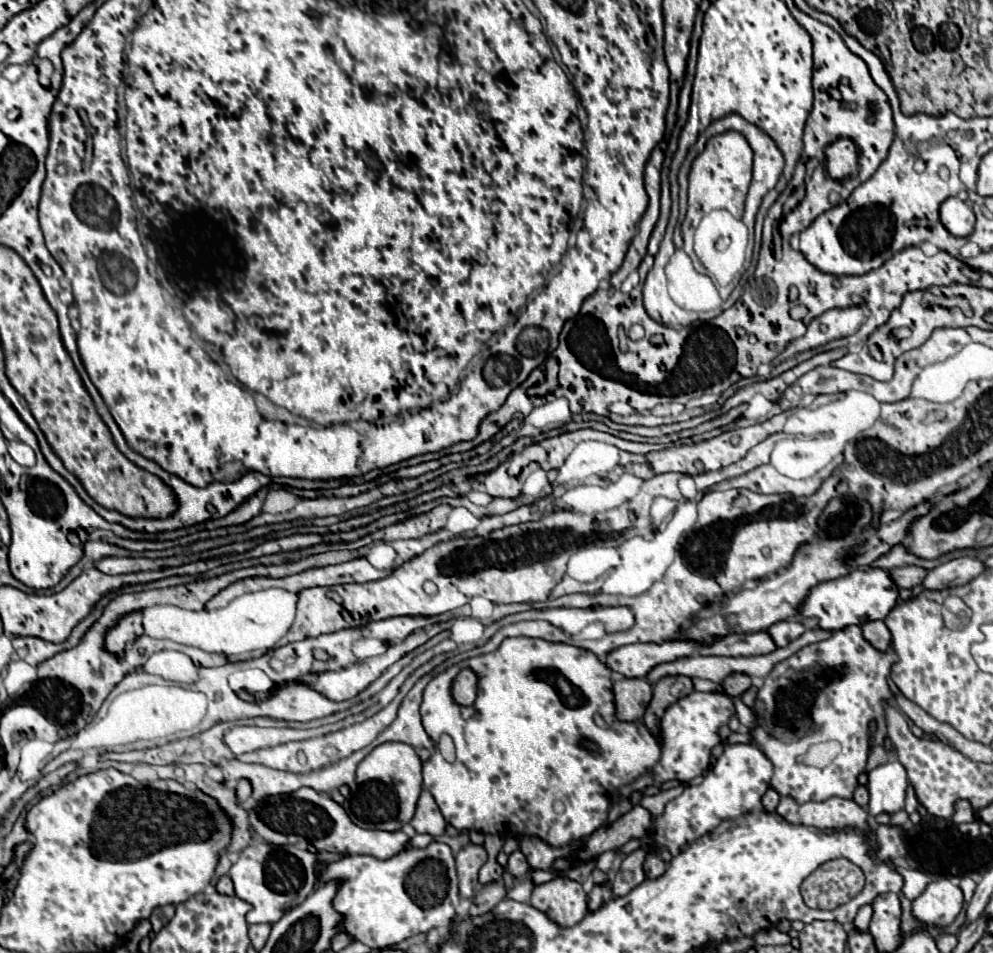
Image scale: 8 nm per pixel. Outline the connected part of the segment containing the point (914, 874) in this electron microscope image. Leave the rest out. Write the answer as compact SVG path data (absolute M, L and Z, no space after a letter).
M898 869L898 871L904 877L904 889L902 889L902 893L908 899L916 899L930 882L930 875L925 872L912 869Z

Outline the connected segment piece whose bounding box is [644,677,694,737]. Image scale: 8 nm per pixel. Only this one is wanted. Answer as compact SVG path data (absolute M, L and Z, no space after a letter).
M664 677L654 683L654 697L644 715L644 725L654 733L654 737L660 735L660 719L664 711L692 691L694 685L690 677Z

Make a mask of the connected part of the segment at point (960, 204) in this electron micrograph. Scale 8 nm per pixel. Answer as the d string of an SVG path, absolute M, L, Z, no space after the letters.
M948 197L940 205L940 221L954 237L968 237L974 231L974 211L958 197Z

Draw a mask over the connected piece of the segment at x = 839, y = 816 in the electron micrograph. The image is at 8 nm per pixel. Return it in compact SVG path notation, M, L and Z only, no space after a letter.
M782 797L776 813L790 823L812 825L818 829L846 829L846 827L860 831L870 829L868 813L852 799L830 797L820 803L816 801L796 803L796 799L792 797Z

